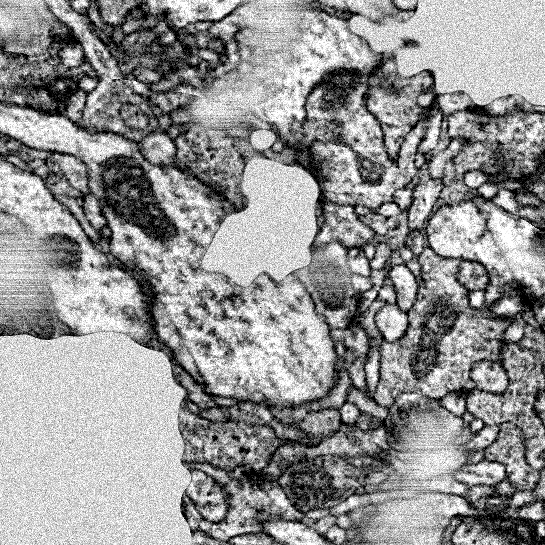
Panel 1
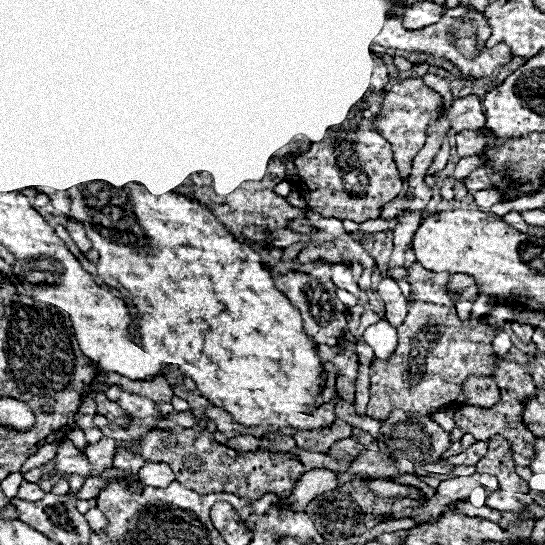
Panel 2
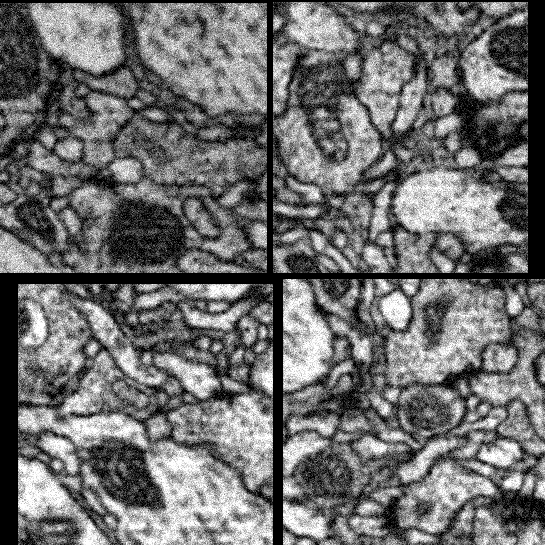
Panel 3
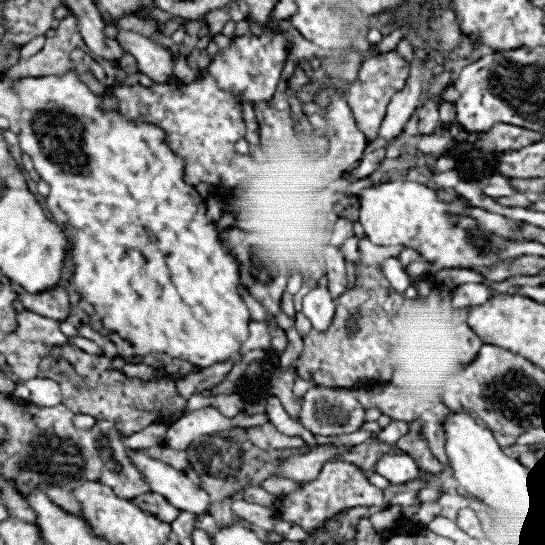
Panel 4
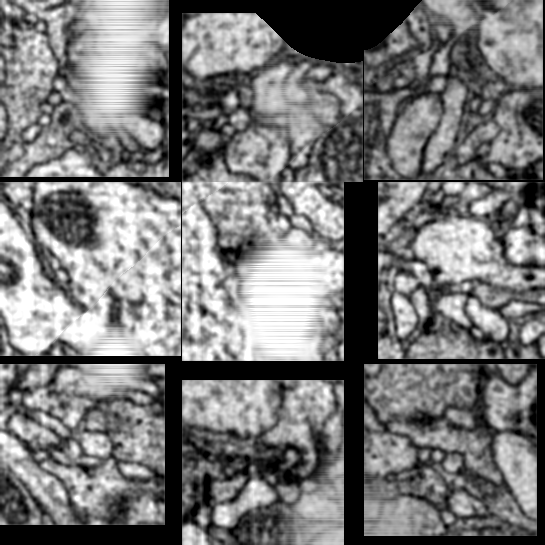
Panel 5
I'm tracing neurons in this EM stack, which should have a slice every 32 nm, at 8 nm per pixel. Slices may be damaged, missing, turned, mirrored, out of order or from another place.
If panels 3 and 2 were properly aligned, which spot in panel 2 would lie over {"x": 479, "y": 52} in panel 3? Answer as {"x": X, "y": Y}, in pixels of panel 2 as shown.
{"x": 506, "y": 93}

